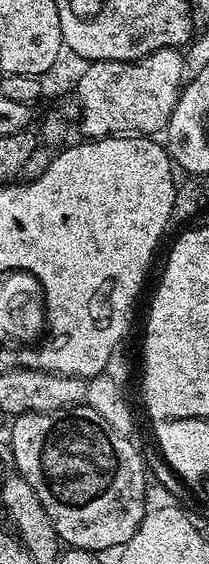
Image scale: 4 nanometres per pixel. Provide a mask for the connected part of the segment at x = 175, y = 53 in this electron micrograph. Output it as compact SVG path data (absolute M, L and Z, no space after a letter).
M162 47L159 51L154 51L150 55L146 55L143 59L136 59L121 63L115 59L104 59L101 61L94 61L89 64L90 67L86 72L84 70L77 76L76 84L76 100L78 103L78 110L80 112L80 122L82 121L82 131L87 140L91 139L105 139L107 137L154 137L165 128L166 124L170 122L170 114L176 105L180 94L180 88L184 83L184 55L181 50L173 47Z

